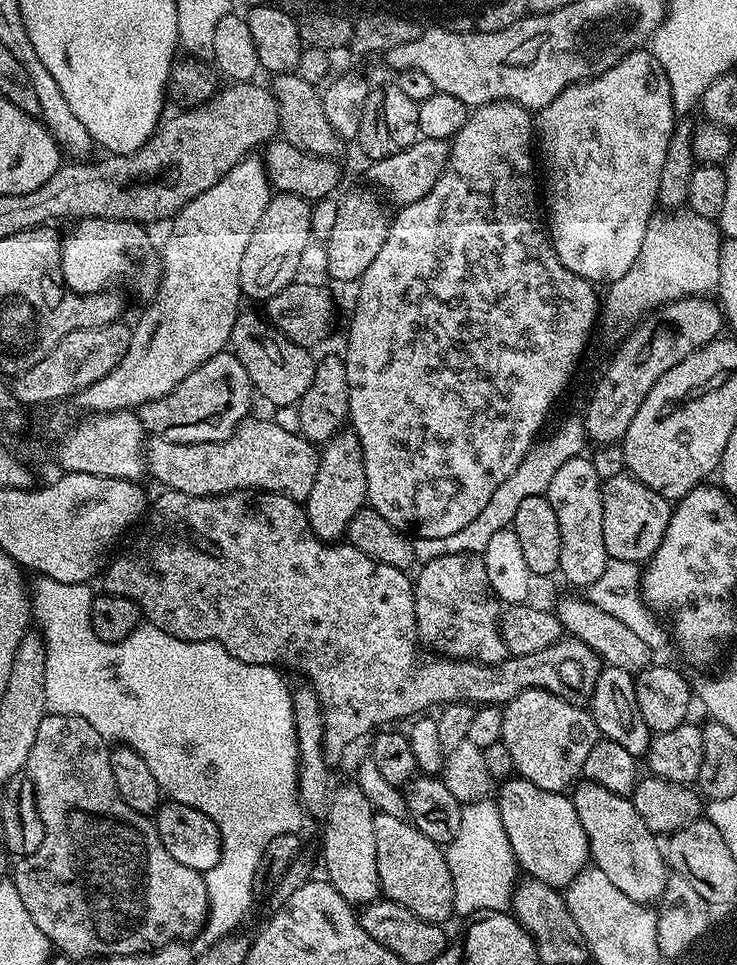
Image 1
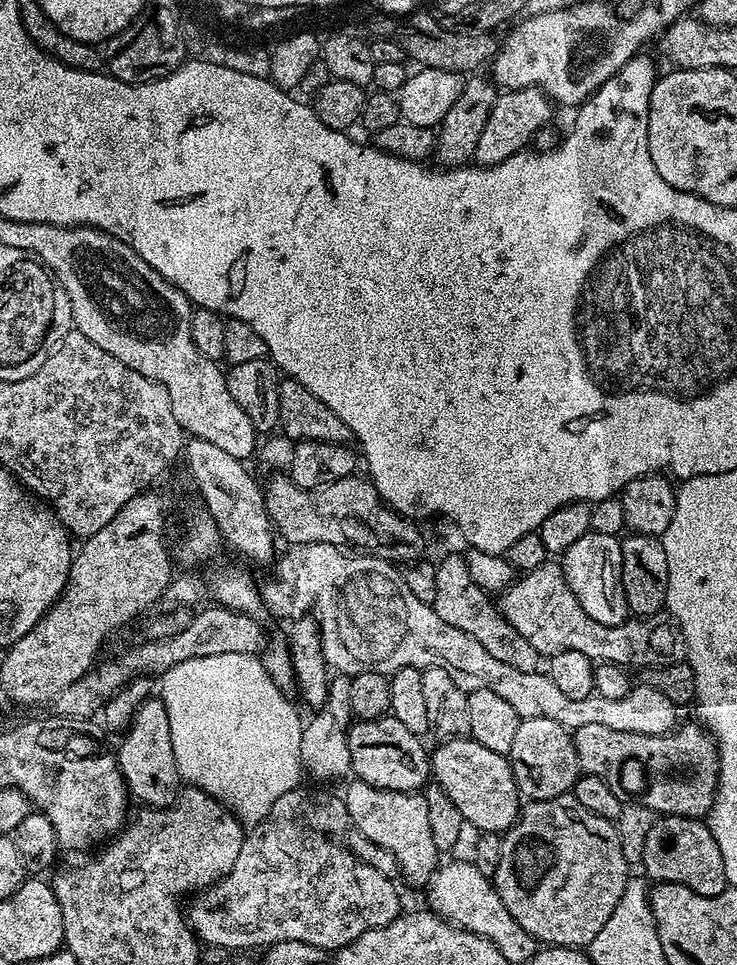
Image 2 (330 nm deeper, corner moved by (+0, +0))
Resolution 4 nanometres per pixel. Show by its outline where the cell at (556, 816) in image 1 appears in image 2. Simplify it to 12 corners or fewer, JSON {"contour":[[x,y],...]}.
{"contour":[[448,738],[430,776],[465,822],[503,834],[522,797],[508,757]]}

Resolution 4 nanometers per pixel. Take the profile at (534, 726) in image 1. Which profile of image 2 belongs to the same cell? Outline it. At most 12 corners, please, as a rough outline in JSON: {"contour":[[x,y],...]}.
{"contour":[[707,728],[575,729],[581,773],[669,816],[707,817]]}

